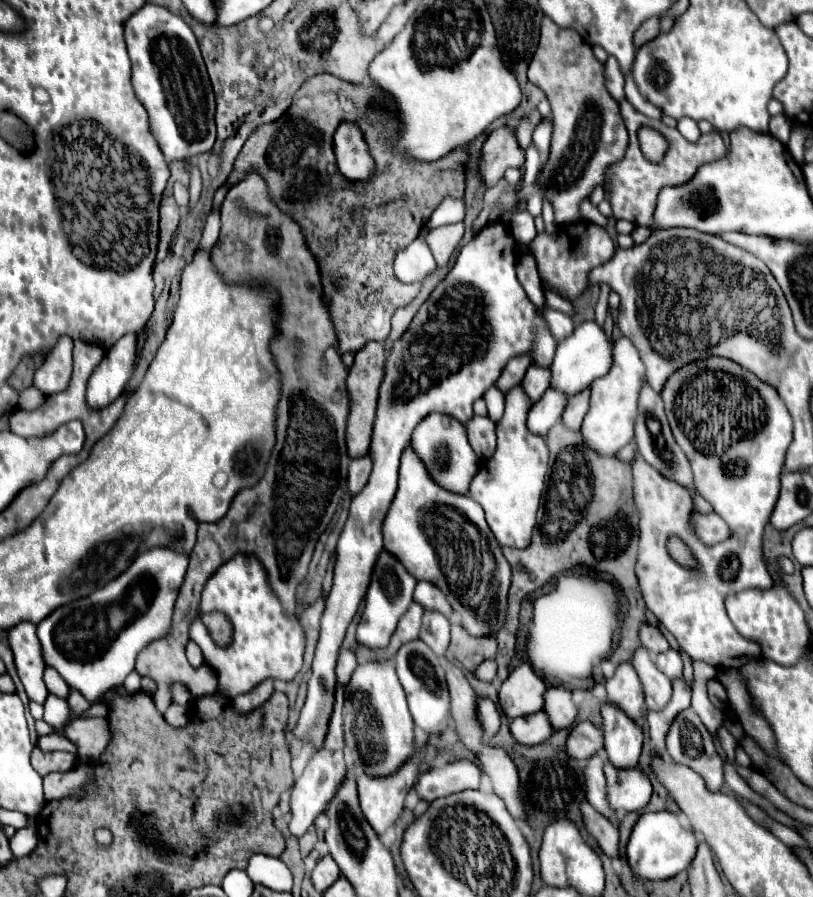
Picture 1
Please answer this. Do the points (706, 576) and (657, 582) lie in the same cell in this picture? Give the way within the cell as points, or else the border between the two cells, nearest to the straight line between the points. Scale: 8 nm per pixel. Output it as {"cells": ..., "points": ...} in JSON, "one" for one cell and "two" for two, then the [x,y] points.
{"cells":"one","points":[[681,577]]}

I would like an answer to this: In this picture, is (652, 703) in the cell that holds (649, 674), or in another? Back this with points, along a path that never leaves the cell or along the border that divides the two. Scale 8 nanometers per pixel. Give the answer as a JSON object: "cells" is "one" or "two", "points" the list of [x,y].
{"cells":"one","points":[[657,690],[658,706]]}

